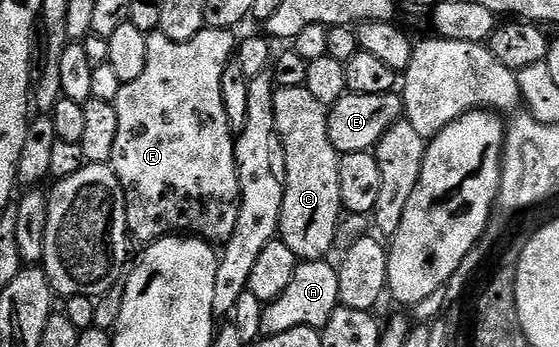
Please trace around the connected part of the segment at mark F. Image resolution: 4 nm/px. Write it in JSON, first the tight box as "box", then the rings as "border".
{"box":[109,27,240,243],"border":[[[204,27],[188,41],[174,41],[158,31],[148,33],[145,43],[145,71],[141,71],[137,79],[122,82],[119,86],[113,102],[117,111],[117,139],[113,142],[113,155],[109,164],[111,170],[119,176],[119,185],[123,189],[123,203],[127,206],[127,232],[134,240],[136,237],[137,240],[143,241],[142,243],[150,243],[172,235],[190,235],[208,243],[225,243],[233,235],[233,227],[237,227],[240,196],[239,176],[235,170],[235,137],[222,99],[222,76],[233,61],[233,54],[237,48],[235,35],[229,29],[210,27]]]}

